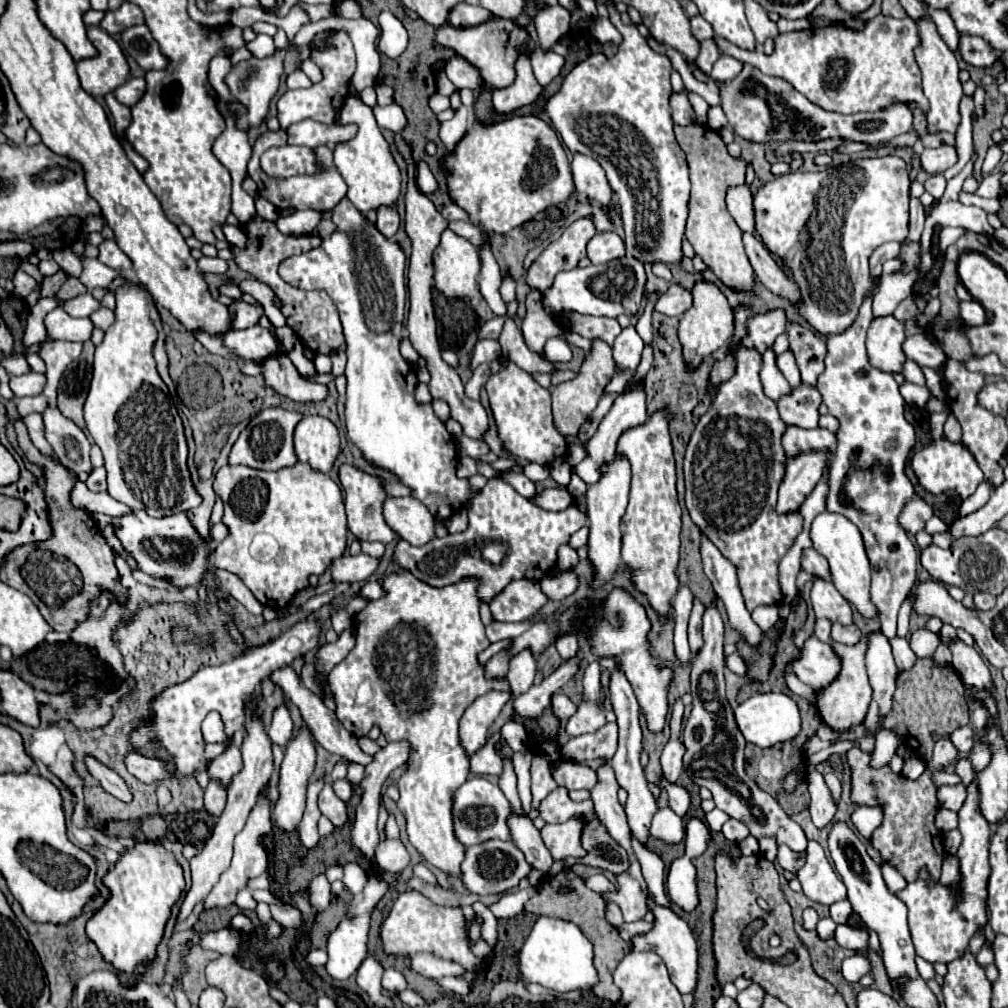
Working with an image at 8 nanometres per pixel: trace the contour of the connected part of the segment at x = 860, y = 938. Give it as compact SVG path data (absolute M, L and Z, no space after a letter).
M840 924L836 928L836 936L834 940L850 950L856 950L860 954L868 954L868 932L860 930L860 928L850 928L846 924Z

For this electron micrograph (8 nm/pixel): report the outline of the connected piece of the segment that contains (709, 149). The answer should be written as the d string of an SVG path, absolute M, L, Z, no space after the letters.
M690 124L686 128L682 126L674 126L674 134L676 134L676 142L680 144L680 148L686 154L688 166L690 166L690 180L692 180L692 194L690 194L690 216L688 216L688 224L686 224L686 238L692 244L694 252L704 260L704 264L720 278L722 284L726 284L728 288L736 290L736 292L752 292L754 284L756 284L756 274L752 270L752 264L748 262L748 256L744 254L744 246L742 246L742 230L736 226L734 218L728 214L726 208L726 190L732 186L740 186L744 184L744 176L746 176L746 162L732 158L726 150L726 144L720 138L714 138L716 134L712 134L712 144L708 140L708 128L700 126L700 124Z

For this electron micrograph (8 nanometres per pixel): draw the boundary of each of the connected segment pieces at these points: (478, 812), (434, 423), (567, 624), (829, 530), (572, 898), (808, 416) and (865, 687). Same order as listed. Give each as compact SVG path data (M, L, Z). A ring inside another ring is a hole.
M472 776L468 778L454 794L454 832L456 838L464 846L474 846L480 842L486 842L490 838L510 840L508 830L508 814L512 812L510 802L498 788L498 784L492 784L484 776Z
M344 198L334 210L332 220L338 226L338 230L330 238L322 238L322 246L316 250L310 250L300 256L292 256L280 264L280 276L290 286L296 286L300 290L326 290L338 312L344 326L346 336L346 354L348 354L348 366L346 366L346 378L348 378L348 390L346 390L346 428L348 436L354 442L354 446L360 448L362 458L374 466L388 470L396 474L398 482L412 488L412 496L420 500L434 516L436 520L436 536L444 538L448 534L446 522L454 512L458 512L462 506L468 504L476 496L472 492L468 480L460 480L456 476L456 464L458 464L458 452L456 452L456 440L446 430L444 422L438 420L438 416L432 410L432 404L416 404L414 390L416 390L416 370L410 366L402 354L400 354L400 332L402 322L400 318L378 318L378 324L368 326L368 320L364 316L364 252L402 252L396 242L388 242L374 224L364 220L364 216Z
M612 588L604 602L584 600L584 602L570 606L554 620L534 622L522 636L514 638L508 648L504 648L502 652L498 652L496 656L492 656L486 662L484 676L486 678L506 678L508 664L518 652L530 650L534 656L538 656L538 654L546 652L546 648L552 646L560 634L580 634L584 640L588 640L592 644L592 654L596 658L614 660L616 670L620 670L628 678L630 686L634 688L634 694L638 698L640 712L646 718L648 730L654 734L660 734L666 726L666 716L670 714L668 692L674 682L674 670L670 664L660 664L656 654L650 650L650 644L648 644L650 628L652 628L652 624L646 614L646 608L640 602L636 602L636 598L628 590Z
M822 512L814 518L810 538L814 542L814 548L828 560L832 580L836 590L858 608L858 612L866 618L878 614L876 606L870 602L870 562L864 552L864 542L860 536L860 530L846 520L842 514L832 514L832 512Z
M564 870L558 876L546 878L546 880L540 882L538 894L526 902L526 912L536 914L536 916L550 916L550 918L568 920L568 922L574 922L576 926L580 926L584 936L592 940L594 952L596 952L594 964L596 964L600 982L594 986L594 990L598 990L598 996L610 996L610 1002L618 1002L620 1000L620 990L612 982L612 972L616 970L618 962L624 958L624 954L628 950L628 944L620 938L618 930L608 924L608 920L604 916L604 898L600 894L588 890L584 886L584 882L572 870ZM560 886L570 886L570 892L568 894L560 894L558 892Z
M798 386L792 390L790 396L784 396L778 400L778 412L780 418L788 426L800 426L806 430L818 428L818 406L822 398L820 392L812 386Z
M862 638L860 644L854 646L844 646L838 642L832 642L832 648L838 652L838 656L842 658L842 670L840 676L822 692L818 692L818 714L820 718L834 730L844 732L850 726L856 726L864 720L864 714L868 712L868 702L872 700L872 686L868 682L868 674L866 674L866 664L864 664L864 656L866 656L866 640Z

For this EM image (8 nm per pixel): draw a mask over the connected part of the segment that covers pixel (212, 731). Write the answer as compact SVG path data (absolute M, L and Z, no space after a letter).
M212 712L212 714L208 714L204 718L204 722L202 722L202 736L204 736L204 742L208 742L208 744L216 744L216 742L230 744L232 742L232 738L228 738L224 734L224 722L222 722L220 714L216 714L216 712Z

